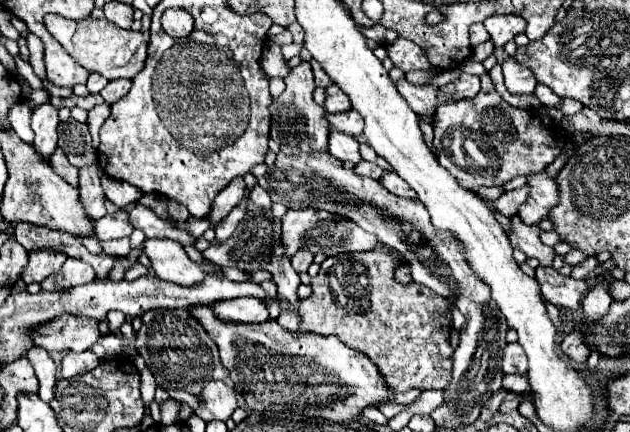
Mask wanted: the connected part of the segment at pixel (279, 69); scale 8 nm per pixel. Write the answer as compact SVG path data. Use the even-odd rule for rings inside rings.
M271 39L267 41L259 63L261 63L261 69L269 77L283 77L285 79L287 73L289 73L289 65L287 65L287 61L281 55L281 47L275 45L275 41L271 41Z

